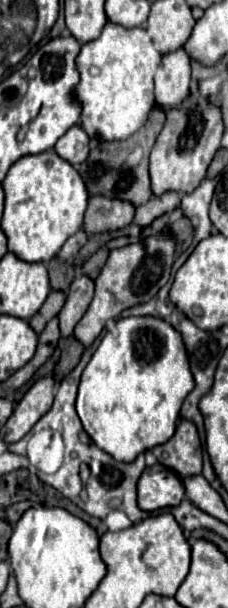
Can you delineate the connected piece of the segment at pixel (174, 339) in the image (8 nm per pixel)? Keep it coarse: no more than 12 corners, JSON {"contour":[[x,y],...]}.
{"contour":[[119,318],[77,414],[119,462],[173,436],[193,374],[161,318]]}

